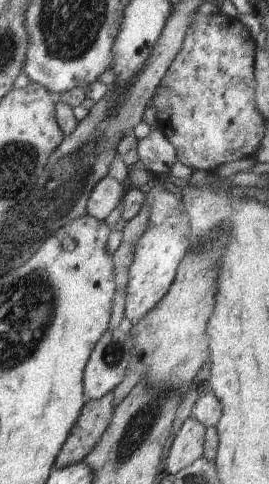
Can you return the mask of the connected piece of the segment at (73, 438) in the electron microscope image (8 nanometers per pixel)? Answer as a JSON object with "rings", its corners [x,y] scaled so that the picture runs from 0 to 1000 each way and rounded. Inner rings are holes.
{"rings":[[[420,810],[364,826],[320,824],[275,884],[260,888],[223,938],[208,944],[197,967],[297,959],[312,944],[342,934],[424,860],[428,841],[416,831]]]}

